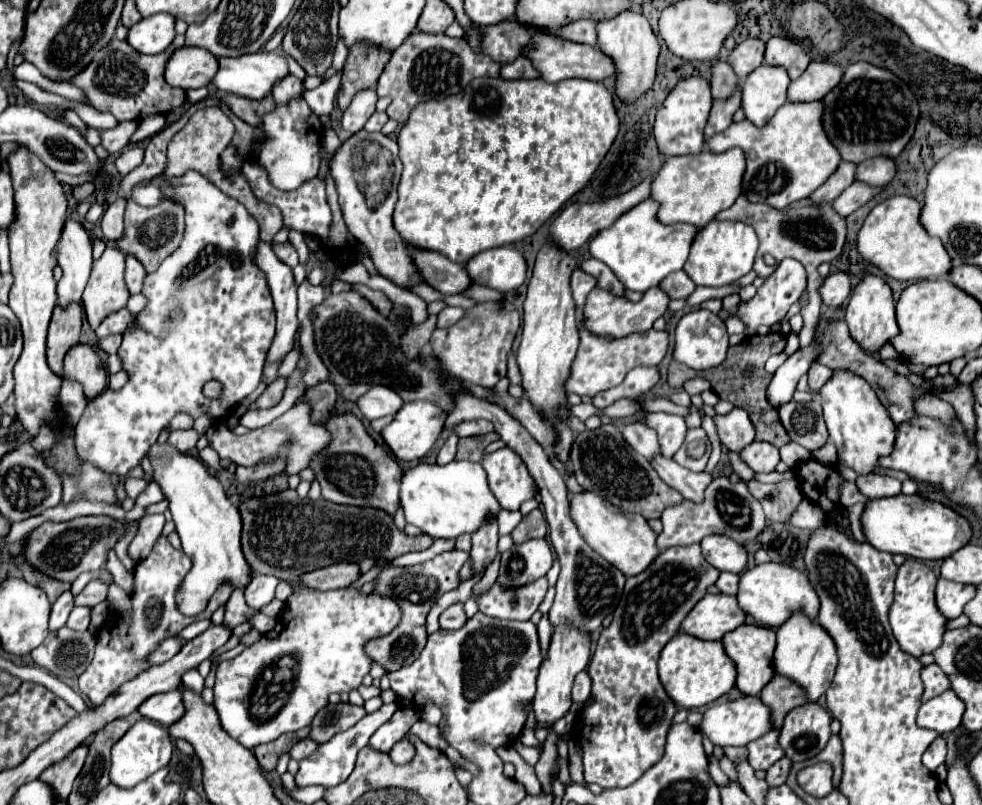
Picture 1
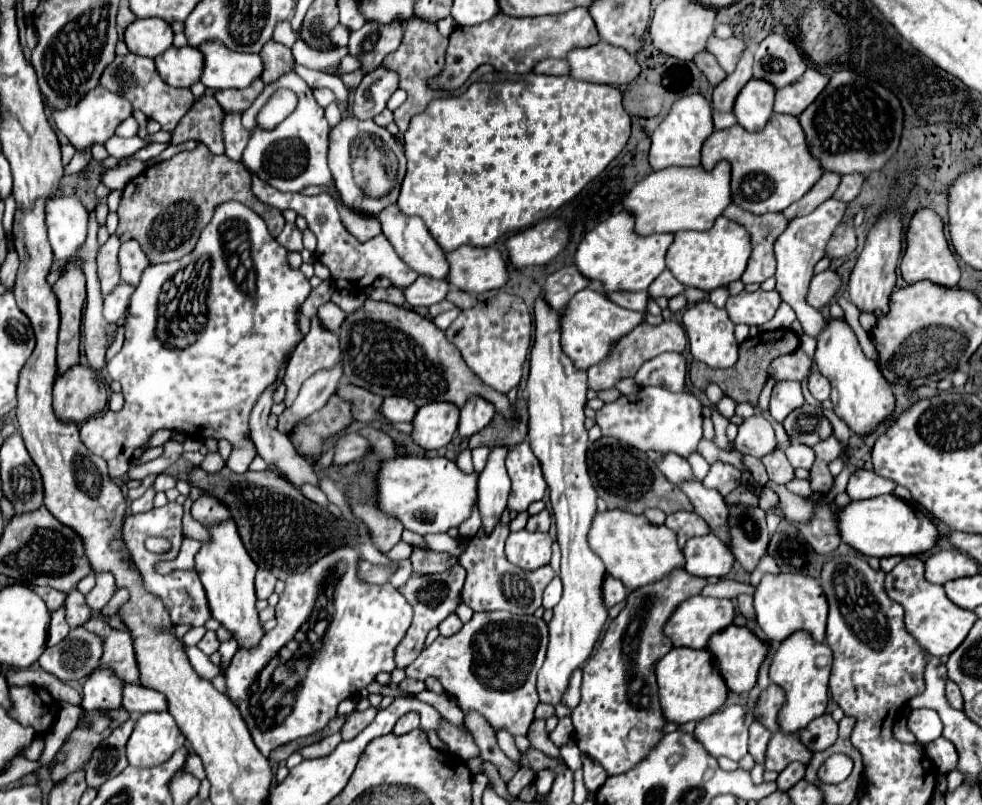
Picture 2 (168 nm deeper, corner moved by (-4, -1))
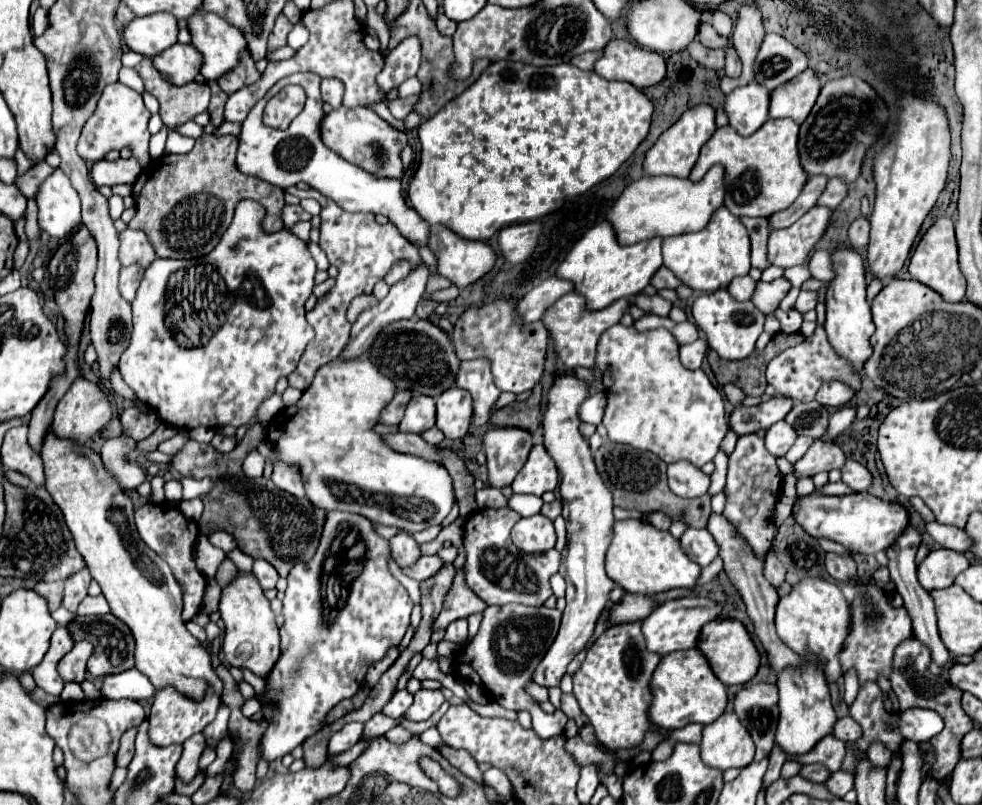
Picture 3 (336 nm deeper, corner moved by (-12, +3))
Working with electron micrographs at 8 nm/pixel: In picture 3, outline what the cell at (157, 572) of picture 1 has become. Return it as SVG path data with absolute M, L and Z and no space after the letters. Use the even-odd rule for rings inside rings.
M144 503L136 509L136 527L138 533L142 537L142 541L156 551L174 571L174 577L178 579L182 593L184 593L184 611L182 611L182 619L190 621L202 607L202 597L204 597L204 589L206 589L206 579L200 575L196 563L194 563L194 545L198 541L200 529L196 521L190 521L182 515L182 511L178 507L166 507L166 505L156 505L156 503ZM164 537L170 537L170 543L164 543Z

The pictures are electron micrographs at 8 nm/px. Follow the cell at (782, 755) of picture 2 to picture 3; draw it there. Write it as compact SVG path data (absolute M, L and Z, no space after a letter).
M826 735L822 741L818 741L814 745L814 749L810 753L800 755L796 761L800 761L800 763L824 763L830 771L840 771L844 755L846 755L846 745L840 739Z

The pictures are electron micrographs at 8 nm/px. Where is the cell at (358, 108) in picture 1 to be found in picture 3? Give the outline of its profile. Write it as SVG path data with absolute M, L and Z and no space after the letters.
M408 37L386 57L386 65L378 75L378 85L384 93L392 87L400 87L406 79L414 77L420 67L420 39Z

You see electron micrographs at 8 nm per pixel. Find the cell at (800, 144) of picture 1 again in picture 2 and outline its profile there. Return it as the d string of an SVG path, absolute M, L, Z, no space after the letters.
M774 113L758 133L744 131L740 125L714 131L704 141L702 167L712 169L722 159L732 165L732 201L756 215L784 211L794 201L802 199L824 175L824 167L820 167L820 161L808 151L798 117L784 113Z

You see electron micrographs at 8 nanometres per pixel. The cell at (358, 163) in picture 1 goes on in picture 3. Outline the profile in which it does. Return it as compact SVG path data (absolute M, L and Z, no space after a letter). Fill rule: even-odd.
M366 107L332 109L328 115L324 115L324 123L320 123L320 135L324 139L324 145L328 145L332 151L342 155L350 163L354 163L354 165L358 165L370 173L396 177L396 179L402 177L400 151L406 147L408 137L406 137L406 133L392 129L372 109L366 109ZM380 159L388 159L388 169L384 169Z

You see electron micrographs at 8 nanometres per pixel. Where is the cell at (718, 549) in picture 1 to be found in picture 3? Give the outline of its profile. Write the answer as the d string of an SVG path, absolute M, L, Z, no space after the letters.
M686 529L680 537L680 545L684 553L702 567L706 567L718 555L718 547L708 529Z

